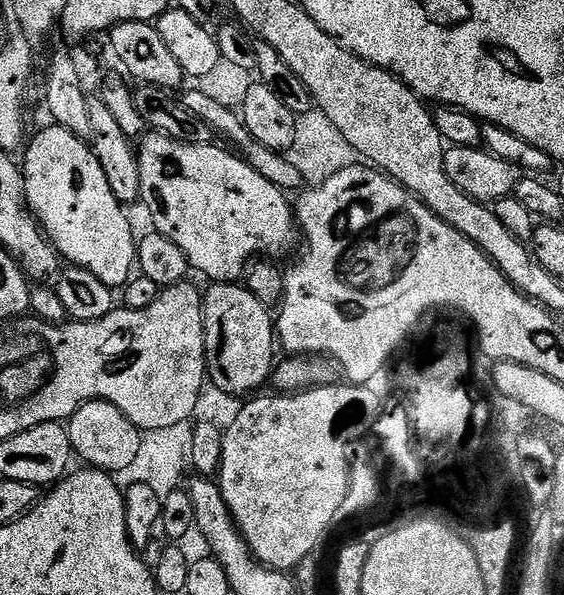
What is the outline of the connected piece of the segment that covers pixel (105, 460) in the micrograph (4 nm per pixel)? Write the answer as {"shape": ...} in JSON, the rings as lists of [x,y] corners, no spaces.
{"shape":[[[90,400],[87,404],[81,404],[70,415],[65,429],[73,455],[77,459],[79,456],[83,465],[111,474],[122,473],[126,467],[132,466],[139,453],[143,435],[141,428],[137,428],[122,411],[107,400]]]}

